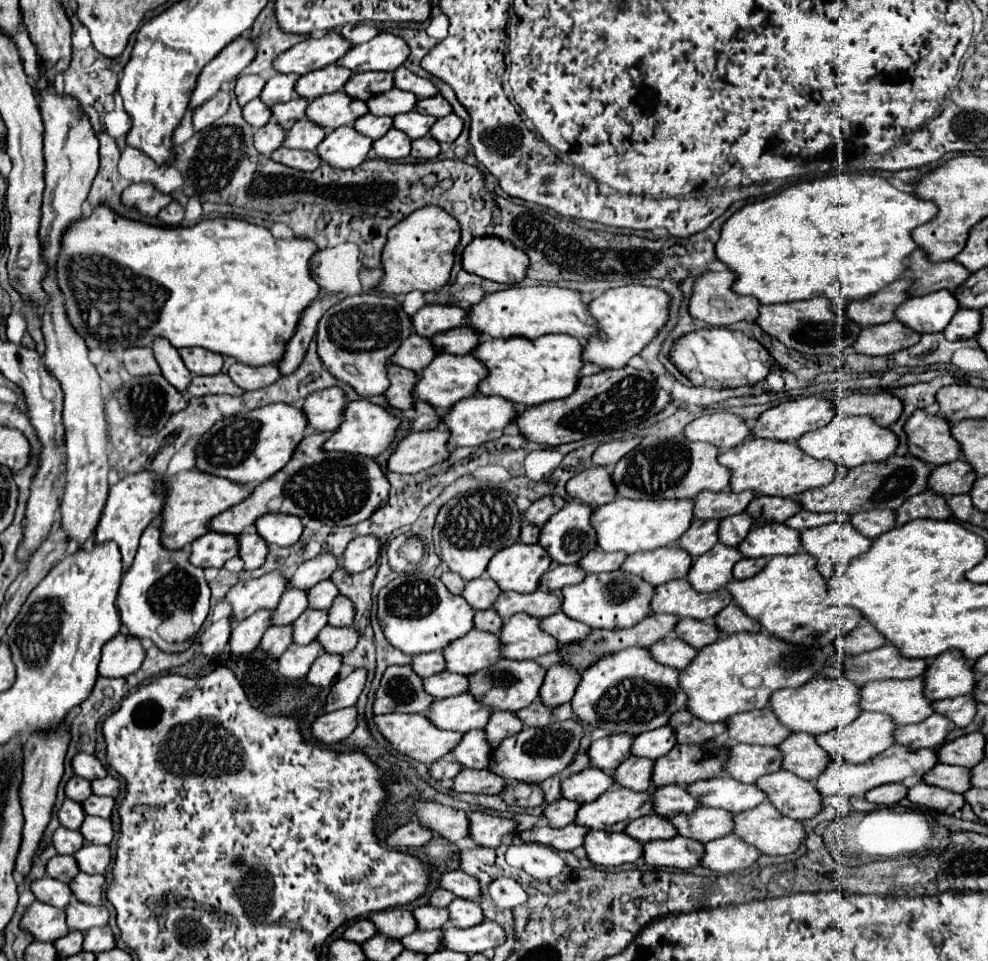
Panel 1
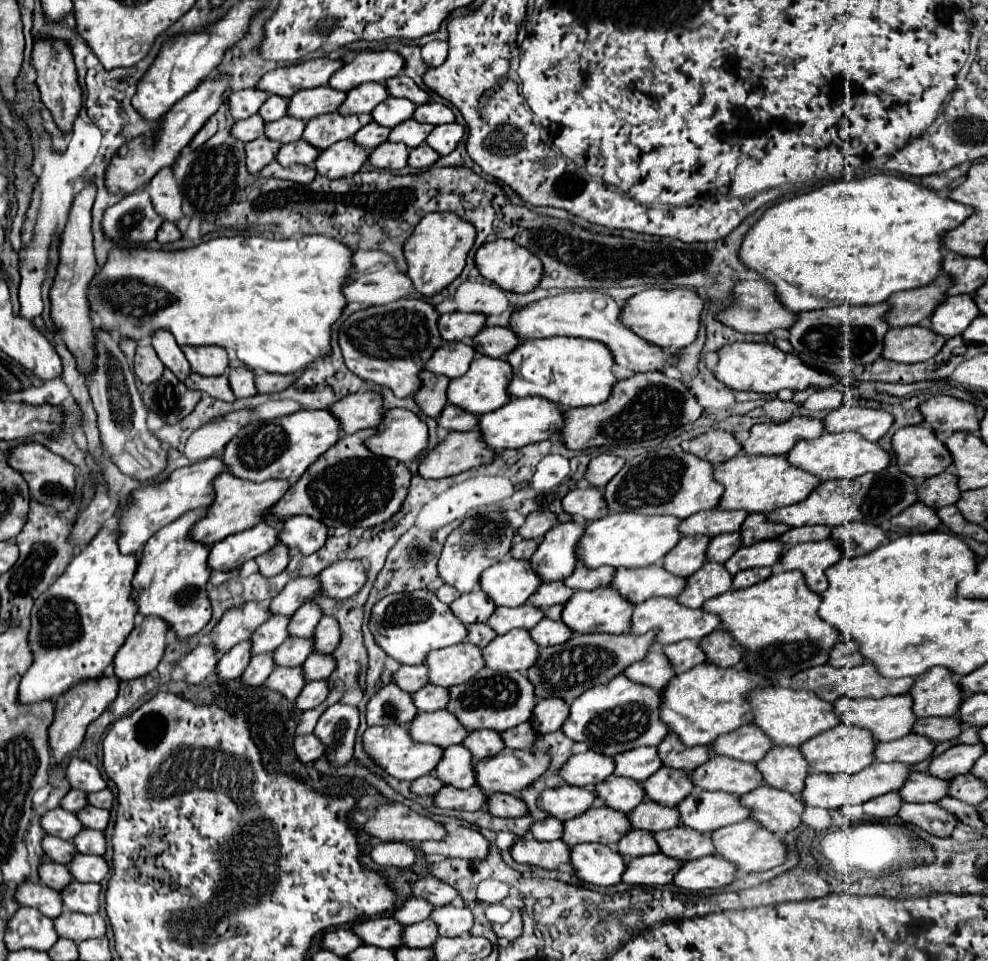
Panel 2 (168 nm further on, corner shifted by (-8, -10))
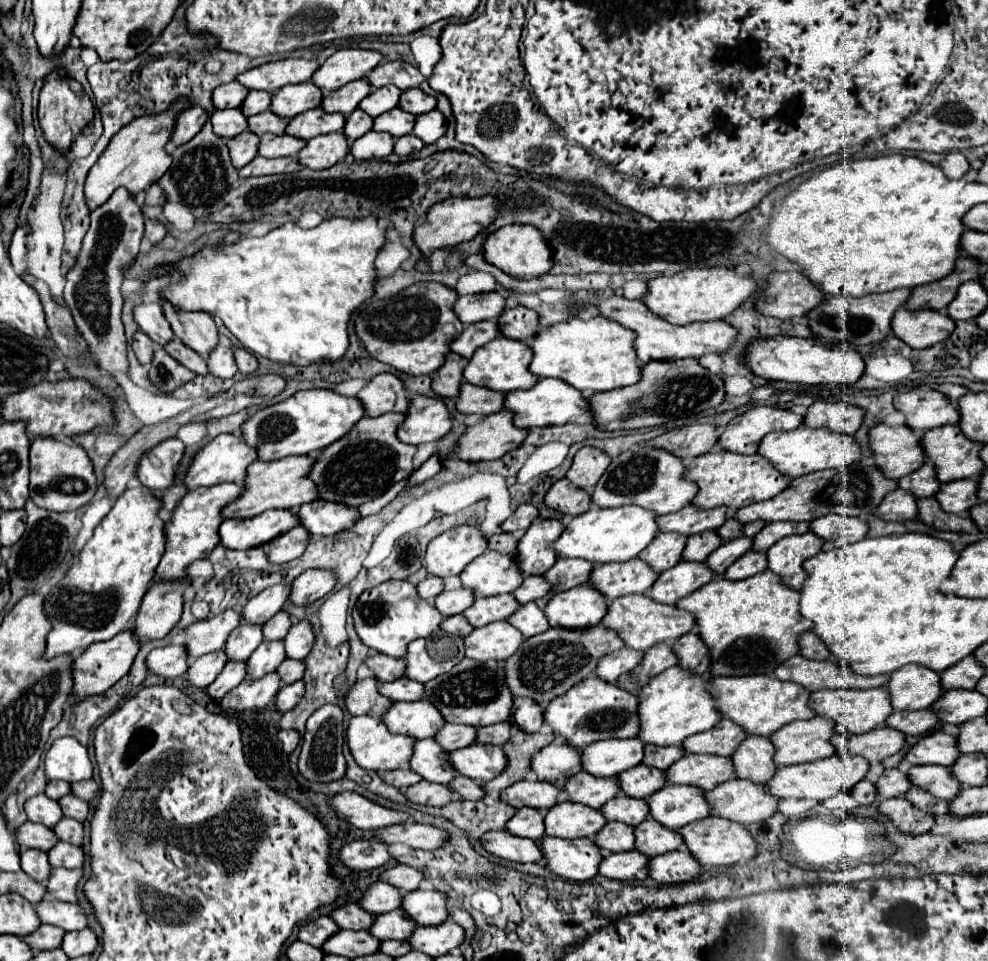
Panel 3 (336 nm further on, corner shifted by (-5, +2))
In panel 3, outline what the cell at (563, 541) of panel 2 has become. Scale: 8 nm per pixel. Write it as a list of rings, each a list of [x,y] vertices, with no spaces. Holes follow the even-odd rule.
[[[537,518],[529,526],[517,548],[517,564],[525,576],[545,574],[557,562],[553,542],[561,536],[563,528],[563,522],[555,518]]]

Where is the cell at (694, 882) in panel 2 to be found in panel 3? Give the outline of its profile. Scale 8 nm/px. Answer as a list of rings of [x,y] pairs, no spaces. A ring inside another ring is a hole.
[[[675,850],[655,856],[649,862],[649,876],[659,884],[679,884],[695,880],[703,874],[703,866],[695,862],[693,854],[687,850]]]

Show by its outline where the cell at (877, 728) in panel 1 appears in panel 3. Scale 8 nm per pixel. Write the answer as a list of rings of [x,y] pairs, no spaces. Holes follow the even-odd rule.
[[[823,716],[783,726],[783,730],[771,734],[771,740],[777,750],[777,766],[803,764],[837,754],[837,748],[833,744],[833,736],[837,736],[835,728],[835,722]]]

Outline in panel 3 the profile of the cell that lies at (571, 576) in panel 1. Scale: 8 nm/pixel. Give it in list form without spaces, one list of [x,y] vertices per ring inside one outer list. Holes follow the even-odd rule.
[[[525,576],[523,586],[519,586],[519,590],[515,590],[513,596],[517,598],[519,604],[527,604],[549,592],[551,592],[551,584],[543,576]]]

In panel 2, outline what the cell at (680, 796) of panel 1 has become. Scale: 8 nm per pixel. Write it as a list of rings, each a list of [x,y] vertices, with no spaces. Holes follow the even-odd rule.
[[[644,800],[634,810],[628,812],[628,822],[634,830],[658,832],[658,830],[678,826],[680,814],[676,808],[666,808],[666,806],[652,802],[652,800]]]

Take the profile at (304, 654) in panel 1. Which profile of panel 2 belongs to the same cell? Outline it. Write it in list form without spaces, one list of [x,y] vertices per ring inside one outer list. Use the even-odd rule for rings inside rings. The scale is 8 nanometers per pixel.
[[[276,668],[270,678],[262,684],[264,690],[274,690],[278,694],[282,694],[288,700],[296,700],[300,690],[304,688],[304,676],[302,676],[302,668]]]

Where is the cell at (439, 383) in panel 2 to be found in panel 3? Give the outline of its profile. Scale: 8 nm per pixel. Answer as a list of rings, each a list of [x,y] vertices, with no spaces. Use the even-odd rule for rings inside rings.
[[[449,352],[445,354],[443,366],[433,374],[431,388],[441,398],[455,398],[459,394],[459,382],[463,374],[463,366],[467,364],[465,358],[459,358],[459,354]]]

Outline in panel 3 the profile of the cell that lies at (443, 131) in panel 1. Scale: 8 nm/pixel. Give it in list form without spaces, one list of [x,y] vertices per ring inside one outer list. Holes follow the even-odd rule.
[[[431,110],[429,114],[417,116],[413,134],[419,136],[425,144],[433,144],[433,142],[437,142],[445,132],[447,132],[445,116],[443,116],[439,110]]]

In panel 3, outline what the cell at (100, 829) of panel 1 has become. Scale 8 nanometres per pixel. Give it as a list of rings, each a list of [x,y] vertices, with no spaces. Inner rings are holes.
[[[61,818],[57,822],[57,826],[53,828],[53,832],[57,834],[59,840],[63,842],[73,842],[75,846],[81,846],[83,840],[71,840],[71,838],[85,838],[85,832],[83,832],[83,824],[79,820],[73,820],[73,818]]]

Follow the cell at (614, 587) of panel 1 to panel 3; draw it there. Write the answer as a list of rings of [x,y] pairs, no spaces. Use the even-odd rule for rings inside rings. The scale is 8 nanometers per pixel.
[[[589,584],[555,594],[545,606],[545,616],[553,628],[587,628],[599,624],[607,614],[607,598]]]

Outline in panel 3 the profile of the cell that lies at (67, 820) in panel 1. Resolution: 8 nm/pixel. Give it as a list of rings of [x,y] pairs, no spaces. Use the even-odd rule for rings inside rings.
[[[37,794],[37,796],[29,798],[25,802],[25,812],[31,822],[45,824],[49,828],[53,828],[63,818],[63,810],[61,810],[59,802],[47,798],[45,794]]]

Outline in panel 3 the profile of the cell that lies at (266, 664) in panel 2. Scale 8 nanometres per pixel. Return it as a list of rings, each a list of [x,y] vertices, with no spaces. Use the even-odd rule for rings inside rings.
[[[229,662],[223,672],[215,678],[215,682],[207,688],[207,694],[211,694],[211,698],[221,700],[231,688],[239,686],[247,676],[247,662]]]

